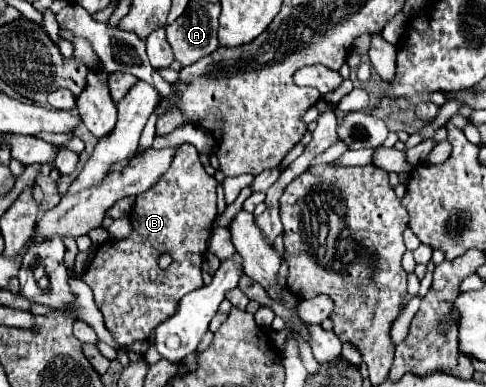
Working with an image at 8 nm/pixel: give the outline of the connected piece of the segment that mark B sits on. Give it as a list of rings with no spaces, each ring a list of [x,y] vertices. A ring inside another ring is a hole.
[[[191,145],[177,147],[167,173],[143,195],[137,197],[129,215],[133,233],[127,239],[99,245],[81,281],[93,291],[95,303],[105,317],[105,327],[121,345],[147,341],[157,325],[175,315],[183,295],[203,287],[201,261],[211,237],[211,225],[217,213],[217,181],[203,171],[199,153]],[[167,251],[173,257],[171,267],[159,269],[157,257]]]

